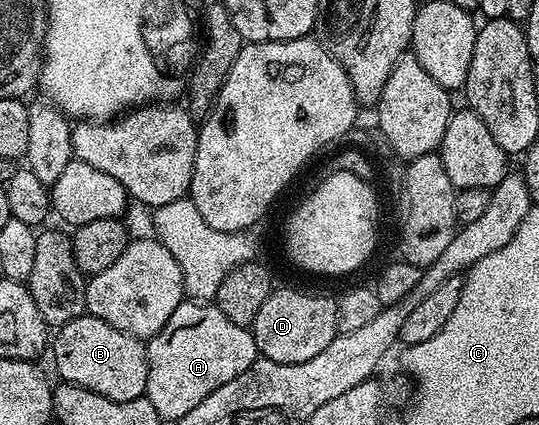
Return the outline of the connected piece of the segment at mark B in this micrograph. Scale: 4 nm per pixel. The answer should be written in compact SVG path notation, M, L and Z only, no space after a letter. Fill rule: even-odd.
M87 315L74 319L70 323L59 326L50 341L50 354L56 360L56 369L60 372L61 382L86 387L98 395L106 395L106 399L129 401L146 394L148 378L148 350L145 342L139 337L131 337L118 327L110 327L110 323L102 323L102 319Z

